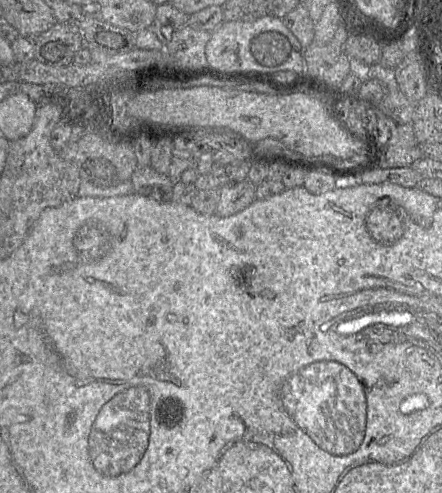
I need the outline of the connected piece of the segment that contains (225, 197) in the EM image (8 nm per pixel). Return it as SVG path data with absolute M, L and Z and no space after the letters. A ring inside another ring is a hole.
M248 179L226 183L220 188L221 197L215 211L215 214L220 217L236 214L256 199L256 185Z

